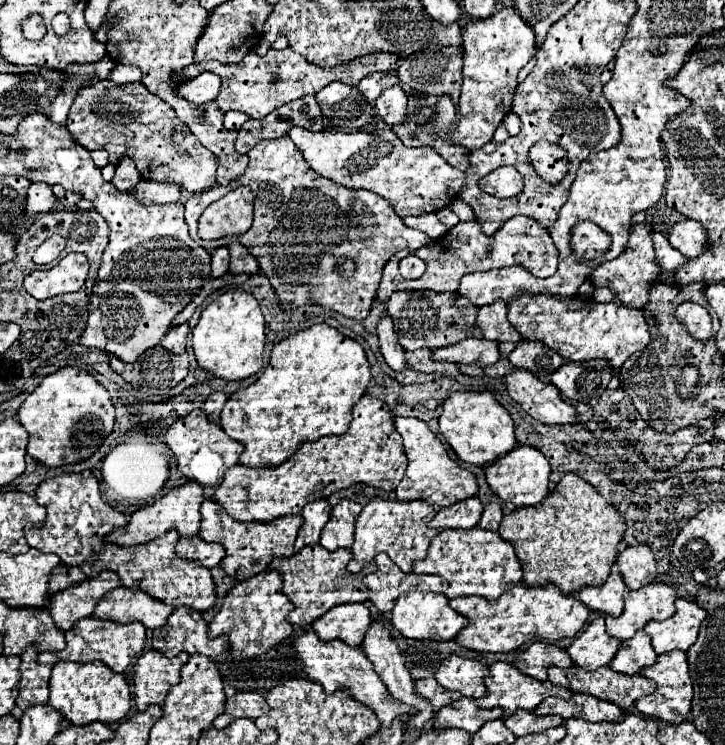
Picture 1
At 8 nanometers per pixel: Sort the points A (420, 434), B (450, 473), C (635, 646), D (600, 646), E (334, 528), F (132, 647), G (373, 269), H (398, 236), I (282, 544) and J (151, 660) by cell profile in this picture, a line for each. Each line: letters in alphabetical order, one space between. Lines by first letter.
A B
C
D
E
F
G H
I
J

